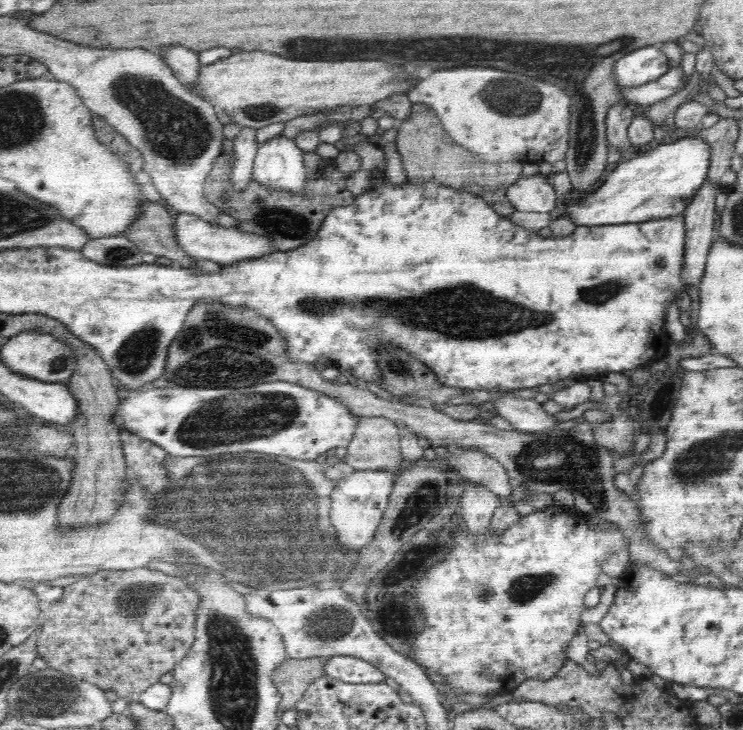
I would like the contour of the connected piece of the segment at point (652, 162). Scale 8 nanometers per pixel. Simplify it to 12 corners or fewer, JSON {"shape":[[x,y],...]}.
{"shape":[[659,144],[570,203],[576,226],[680,215],[709,144]]}

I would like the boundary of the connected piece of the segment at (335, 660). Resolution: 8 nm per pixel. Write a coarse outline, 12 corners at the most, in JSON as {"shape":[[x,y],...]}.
{"shape":[[350,656],[328,658],[324,670],[335,680],[378,684],[377,666]]}

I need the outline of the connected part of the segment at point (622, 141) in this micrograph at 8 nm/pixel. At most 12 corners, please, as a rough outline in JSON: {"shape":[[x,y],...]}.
{"shape":[[621,102],[607,113],[610,150],[629,146],[629,125],[638,114]]}

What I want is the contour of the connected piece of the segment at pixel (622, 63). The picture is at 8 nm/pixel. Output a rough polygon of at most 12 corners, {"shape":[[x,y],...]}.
{"shape":[[654,44],[613,66],[619,87],[658,80],[668,57]]}

